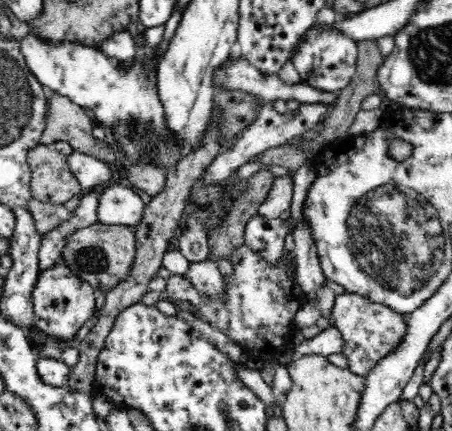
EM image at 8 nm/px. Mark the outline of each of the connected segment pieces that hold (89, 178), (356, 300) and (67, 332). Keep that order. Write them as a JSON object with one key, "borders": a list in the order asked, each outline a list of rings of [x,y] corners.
{"borders":[[[[73,150],[65,159],[84,192],[105,186],[106,182],[114,178],[113,167],[94,155]]],[[[344,293],[336,296],[333,312],[333,327],[342,333],[344,347],[342,352],[348,360],[347,369],[358,376],[366,376],[379,364],[386,354],[400,347],[407,334],[407,315],[392,311],[392,308],[368,301],[364,296]]],[[[62,258],[51,268],[40,271],[32,297],[34,326],[46,335],[70,340],[77,336],[80,328],[90,320],[102,302],[102,295],[88,282],[76,277]]]]}

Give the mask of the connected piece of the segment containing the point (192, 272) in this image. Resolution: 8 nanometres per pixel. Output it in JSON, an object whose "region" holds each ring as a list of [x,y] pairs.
{"region":[[[210,259],[190,263],[187,279],[202,295],[220,299],[227,294],[225,278],[220,274],[218,265]]]}

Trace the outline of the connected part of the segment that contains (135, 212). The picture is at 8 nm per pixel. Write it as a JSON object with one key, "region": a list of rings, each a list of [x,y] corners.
{"region":[[[124,181],[105,187],[98,198],[98,223],[137,225],[145,206],[142,197]]]}

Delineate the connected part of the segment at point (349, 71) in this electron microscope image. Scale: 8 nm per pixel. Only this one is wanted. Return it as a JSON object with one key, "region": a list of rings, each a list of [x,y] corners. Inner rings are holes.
{"region":[[[315,22],[299,38],[296,47],[297,54],[293,64],[302,78],[301,81],[324,92],[340,92],[356,74],[358,57],[357,43],[339,33],[333,26]]]}

